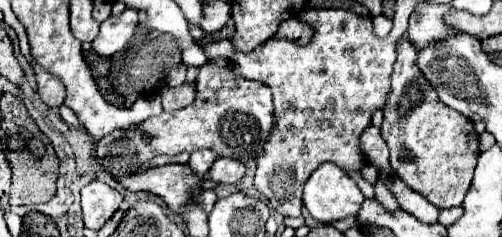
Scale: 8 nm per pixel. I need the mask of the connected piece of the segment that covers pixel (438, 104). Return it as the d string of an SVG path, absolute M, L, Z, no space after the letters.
M403 34L397 44L397 62L391 76L391 96L385 104L381 134L391 150L393 172L437 208L461 206L479 154L479 138L473 122L445 106L431 84L415 68L417 48Z

